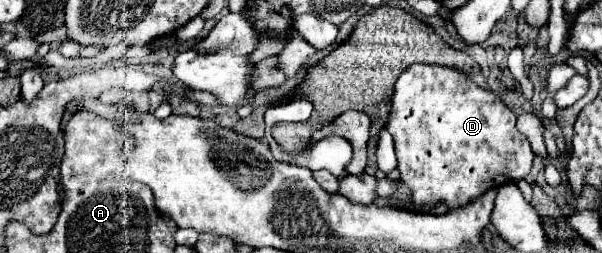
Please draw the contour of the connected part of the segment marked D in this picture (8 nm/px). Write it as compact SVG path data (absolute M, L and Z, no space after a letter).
M416 63L402 71L394 87L386 129L394 137L400 181L412 191L416 205L442 201L448 207L462 207L492 187L524 179L534 161L528 139L516 129L514 111L508 109L498 95L478 87L468 75L446 65Z

